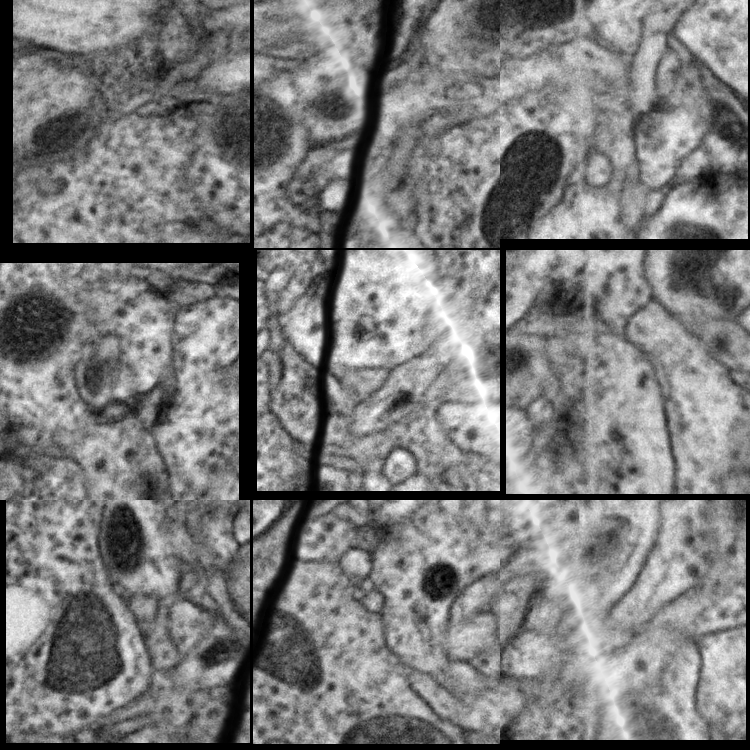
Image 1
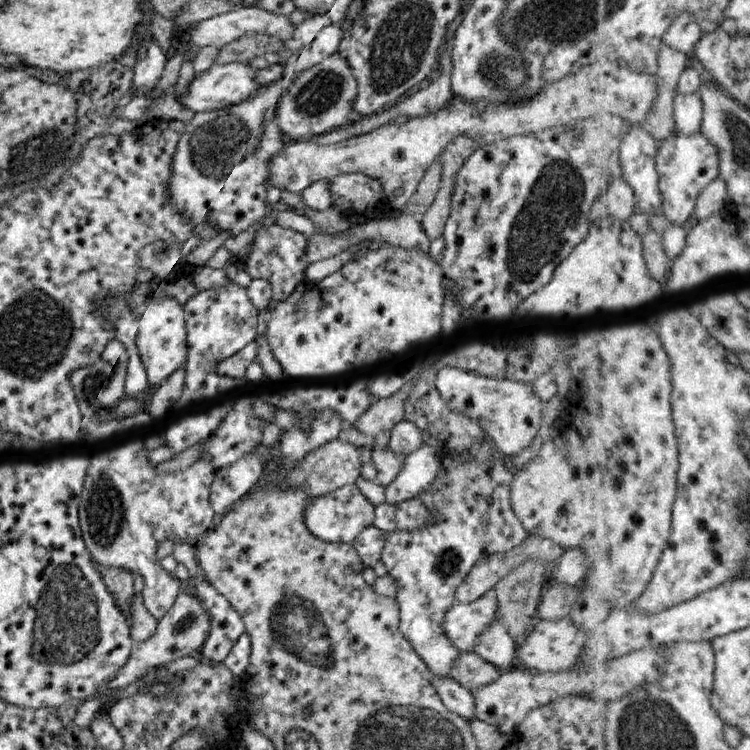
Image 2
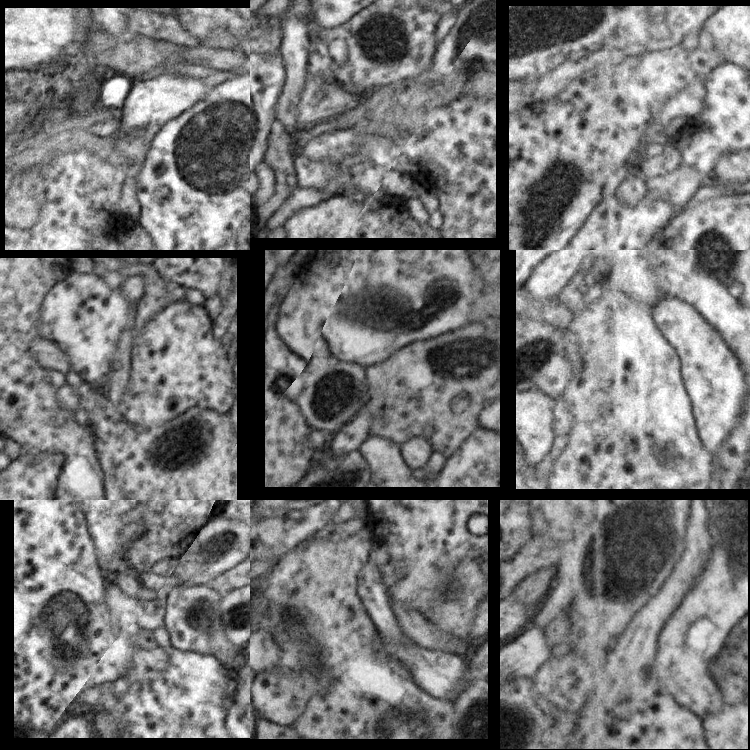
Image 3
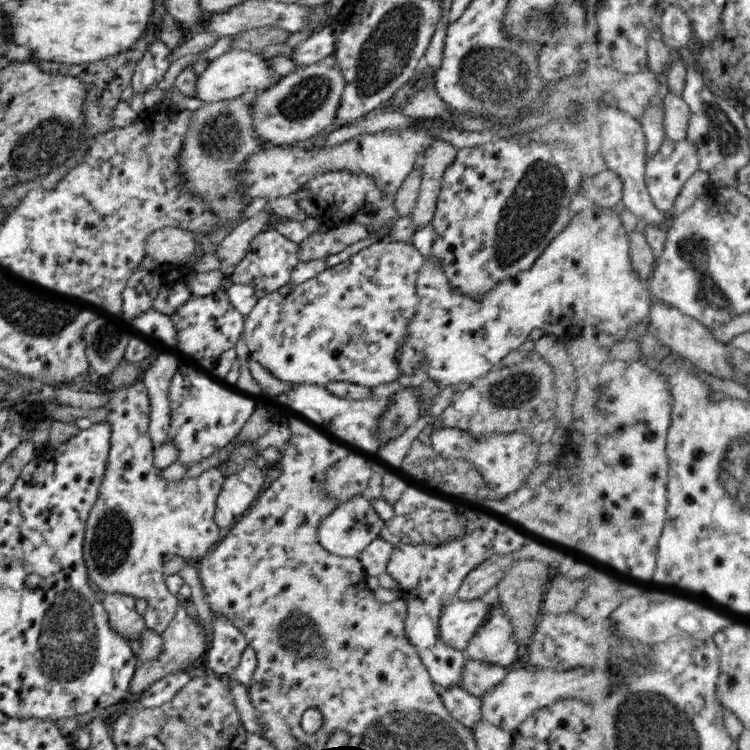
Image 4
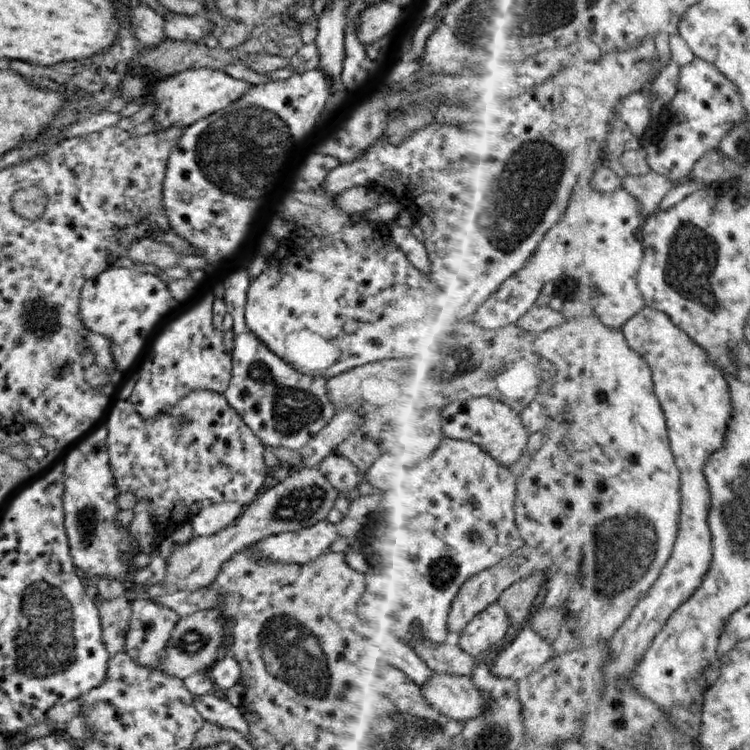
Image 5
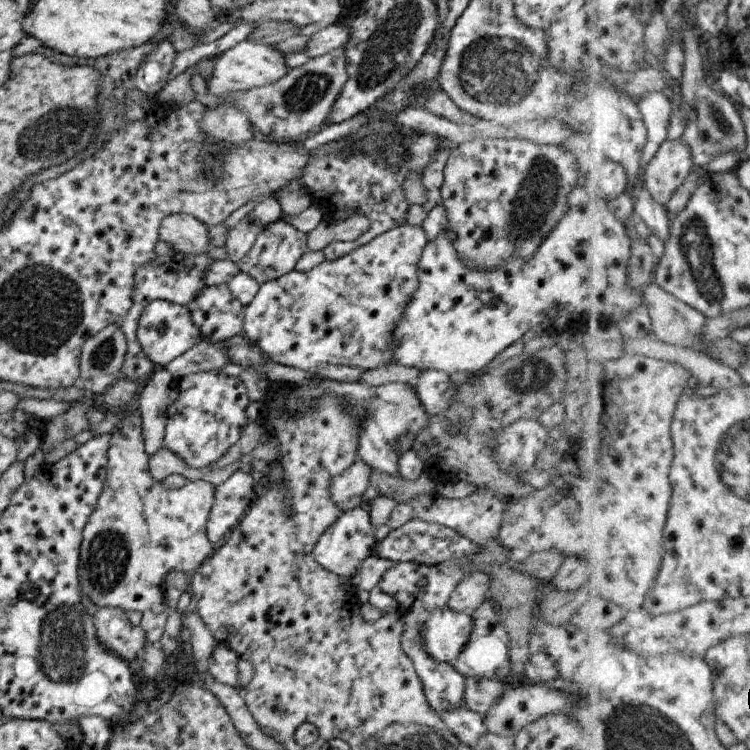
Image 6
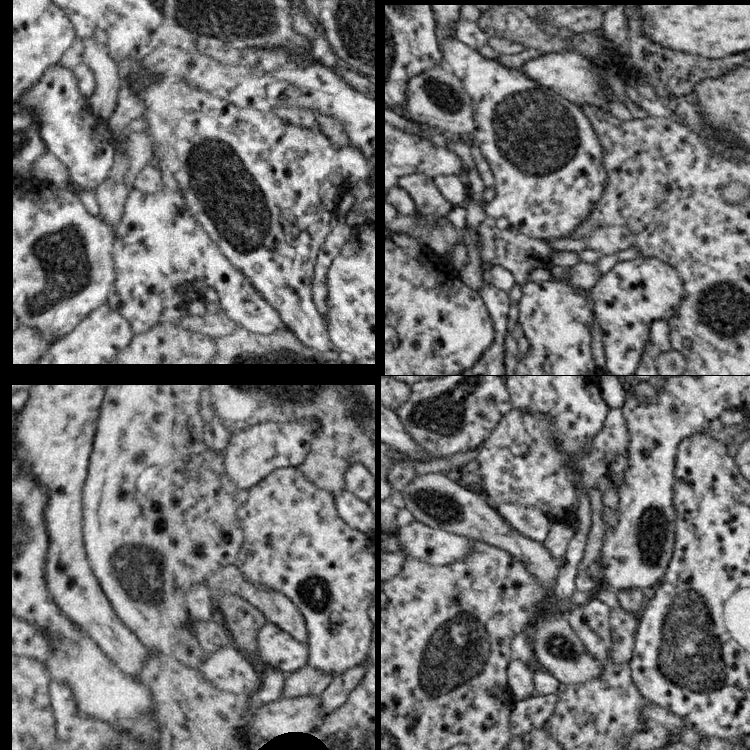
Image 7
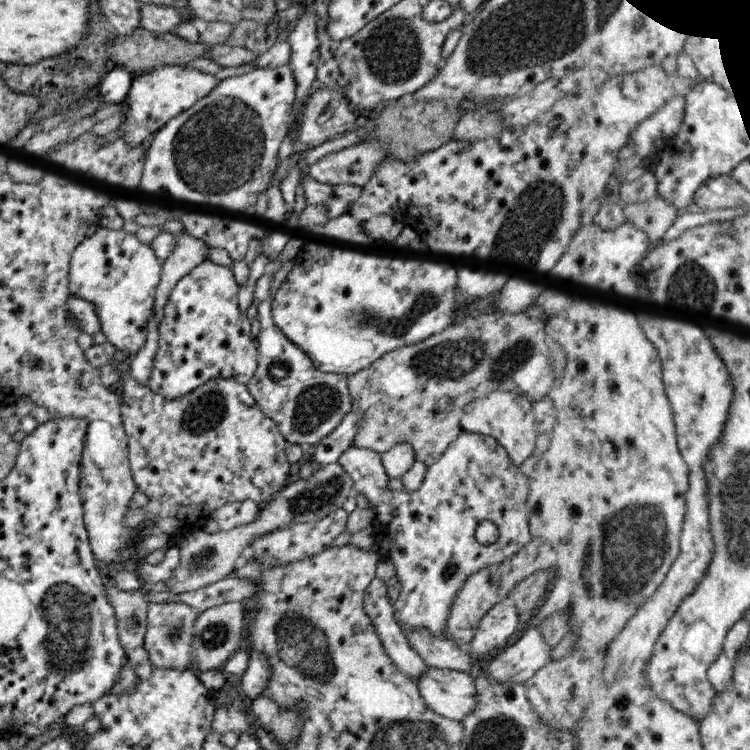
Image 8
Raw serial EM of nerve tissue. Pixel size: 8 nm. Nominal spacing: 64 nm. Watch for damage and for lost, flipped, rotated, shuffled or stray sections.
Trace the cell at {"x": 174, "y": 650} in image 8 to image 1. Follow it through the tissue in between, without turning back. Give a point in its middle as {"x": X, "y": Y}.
{"x": 7, "y": 322}

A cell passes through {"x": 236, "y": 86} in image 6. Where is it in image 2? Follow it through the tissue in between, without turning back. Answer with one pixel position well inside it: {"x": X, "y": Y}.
{"x": 222, "y": 85}

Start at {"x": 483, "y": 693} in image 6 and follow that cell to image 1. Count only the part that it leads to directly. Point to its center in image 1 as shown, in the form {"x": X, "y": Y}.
{"x": 456, "y": 677}

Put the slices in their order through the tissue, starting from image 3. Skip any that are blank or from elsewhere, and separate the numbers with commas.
3, 8, 5, 7, 1, 2, 4, 6

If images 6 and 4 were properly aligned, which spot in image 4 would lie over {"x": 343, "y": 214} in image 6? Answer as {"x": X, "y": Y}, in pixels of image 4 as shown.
{"x": 338, "y": 224}

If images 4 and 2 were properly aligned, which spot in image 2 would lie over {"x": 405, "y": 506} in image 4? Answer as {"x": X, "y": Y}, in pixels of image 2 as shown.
{"x": 399, "y": 493}

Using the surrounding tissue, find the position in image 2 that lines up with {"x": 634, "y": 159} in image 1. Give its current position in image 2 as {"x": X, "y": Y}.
{"x": 657, "y": 190}

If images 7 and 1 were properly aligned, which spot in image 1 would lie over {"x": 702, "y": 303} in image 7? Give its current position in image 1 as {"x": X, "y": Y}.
{"x": 57, "y": 318}

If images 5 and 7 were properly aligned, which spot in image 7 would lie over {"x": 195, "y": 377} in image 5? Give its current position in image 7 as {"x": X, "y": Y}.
{"x": 541, "y": 385}

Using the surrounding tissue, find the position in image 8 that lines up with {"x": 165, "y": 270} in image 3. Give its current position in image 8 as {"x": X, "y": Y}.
{"x": 192, "y": 228}

